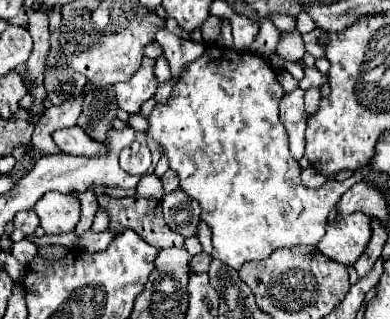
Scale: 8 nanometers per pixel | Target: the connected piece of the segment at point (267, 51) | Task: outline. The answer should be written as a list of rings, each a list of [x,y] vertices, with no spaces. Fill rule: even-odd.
[[[264,19],[260,23],[260,30],[254,42],[250,46],[253,53],[262,57],[269,57],[276,50],[281,32],[275,27],[270,19]]]

